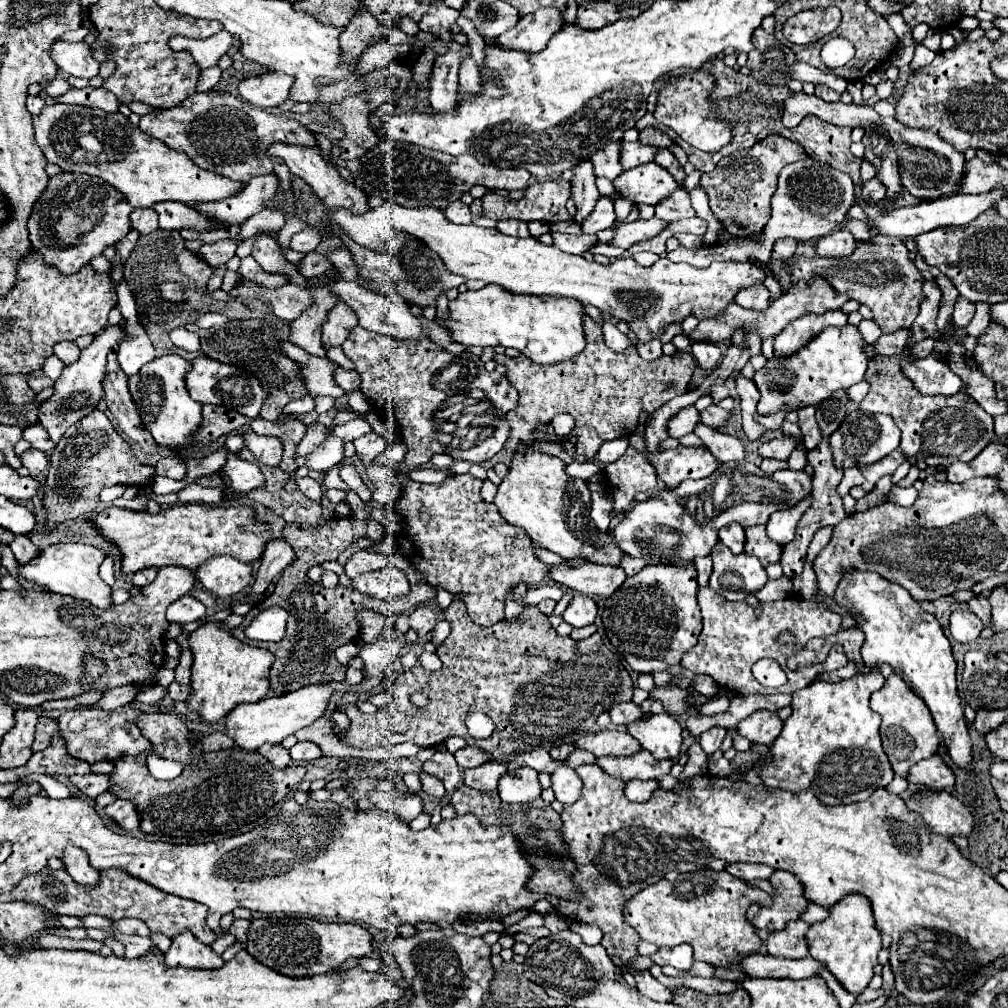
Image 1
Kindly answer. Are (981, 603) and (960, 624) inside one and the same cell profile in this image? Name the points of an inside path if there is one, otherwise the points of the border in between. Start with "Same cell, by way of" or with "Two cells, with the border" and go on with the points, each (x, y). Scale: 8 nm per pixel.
Two cells, with the border (965, 605), (966, 609), (969, 609), (971, 612), (973, 612), (975, 616), (977, 616), (979, 620), (981, 620), (981, 622), (984, 624), (984, 627)

